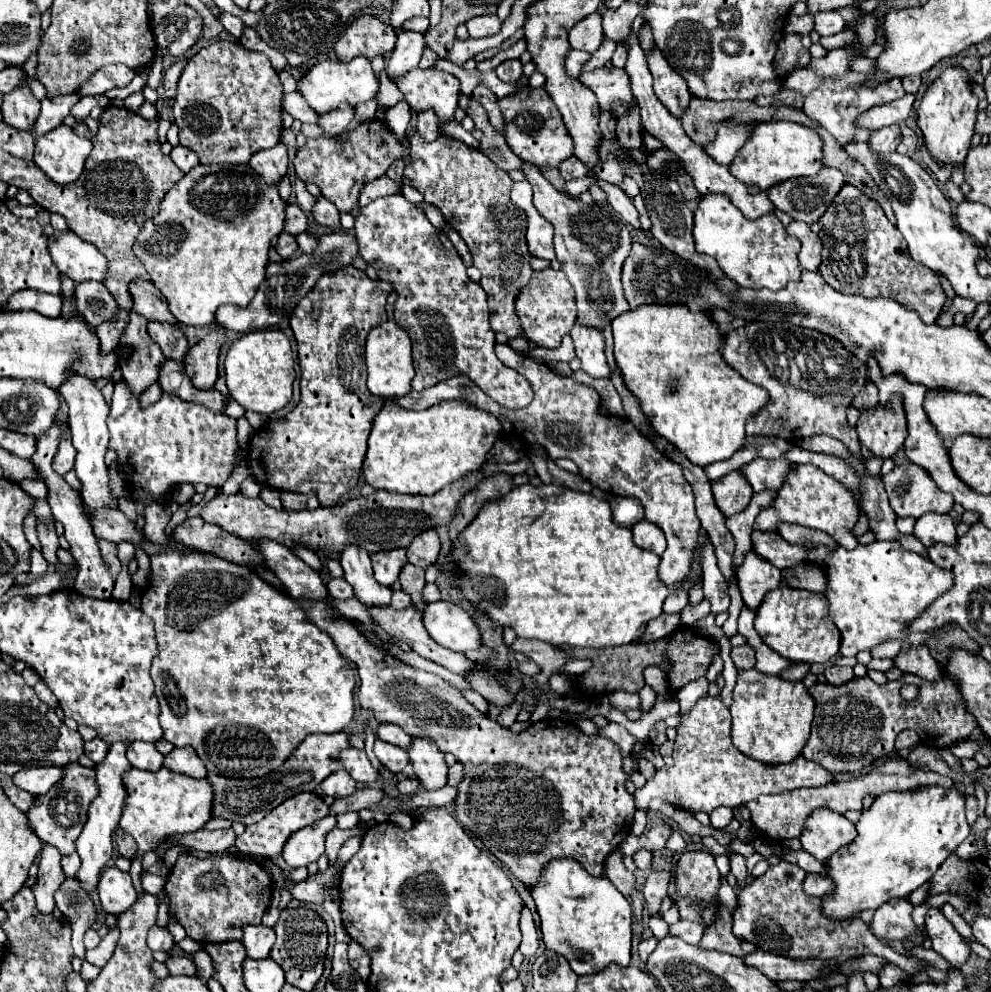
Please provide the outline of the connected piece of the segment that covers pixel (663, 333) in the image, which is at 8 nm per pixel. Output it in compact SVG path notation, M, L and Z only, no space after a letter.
M638 306L638 310L630 310L612 320L614 358L626 388L638 398L652 430L676 446L696 466L728 460L744 444L746 418L762 410L768 402L768 394L762 386L748 382L722 362L718 354L722 336L708 316L708 312L690 314L684 306Z

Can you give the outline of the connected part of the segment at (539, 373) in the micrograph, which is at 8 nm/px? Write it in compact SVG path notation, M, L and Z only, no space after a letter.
M496 344L496 356L508 364L508 368L524 374L524 378L530 382L534 390L534 400L530 406L520 410L504 410L466 376L448 378L422 392L412 390L406 394L406 398L398 398L396 404L408 410L426 410L446 400L468 402L478 410L494 414L502 424L502 434L504 430L520 432L528 446L540 444L550 460L570 458L576 462L582 478L586 478L592 486L614 496L638 498L646 510L646 520L658 524L668 540L668 548L664 550L660 562L660 578L666 586L678 586L682 580L686 580L694 546L698 546L700 522L694 510L694 492L682 474L682 466L662 454L654 442L644 436L628 418L600 416L600 396L592 386L560 376L550 370L550 366L538 364L530 356L514 352L508 344Z

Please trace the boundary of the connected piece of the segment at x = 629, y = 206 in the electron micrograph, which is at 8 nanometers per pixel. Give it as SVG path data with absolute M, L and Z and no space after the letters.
M598 180L598 186L606 192L608 204L624 218L624 222L632 224L634 228L640 228L640 224L638 224L638 212L636 212L636 208L634 208L632 200L622 192L622 188L618 188L616 184L602 182L602 180Z

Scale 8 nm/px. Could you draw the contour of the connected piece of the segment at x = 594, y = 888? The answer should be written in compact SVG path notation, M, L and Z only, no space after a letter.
M574 858L554 860L546 866L540 884L532 888L532 896L540 914L546 948L564 956L578 976L596 974L608 964L630 964L632 906L606 876L590 878Z

